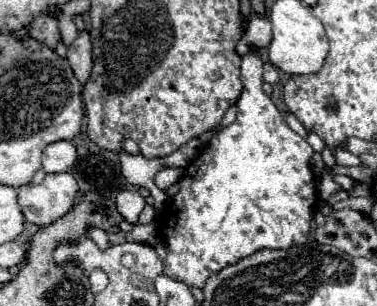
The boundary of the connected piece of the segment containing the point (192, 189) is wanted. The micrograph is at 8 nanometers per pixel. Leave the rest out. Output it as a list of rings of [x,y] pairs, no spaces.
[[[253,45],[249,47],[249,53],[241,59],[243,93],[237,101],[237,119],[223,127],[205,145],[205,149],[193,159],[197,163],[185,167],[181,189],[173,197],[171,207],[165,211],[161,231],[169,247],[169,255],[163,263],[163,273],[185,281],[189,287],[203,287],[213,273],[263,247],[289,249],[295,243],[305,243],[311,231],[311,219],[319,199],[315,175],[309,163],[313,149],[305,137],[291,131],[275,103],[263,93],[263,61],[259,57],[259,49]]]

